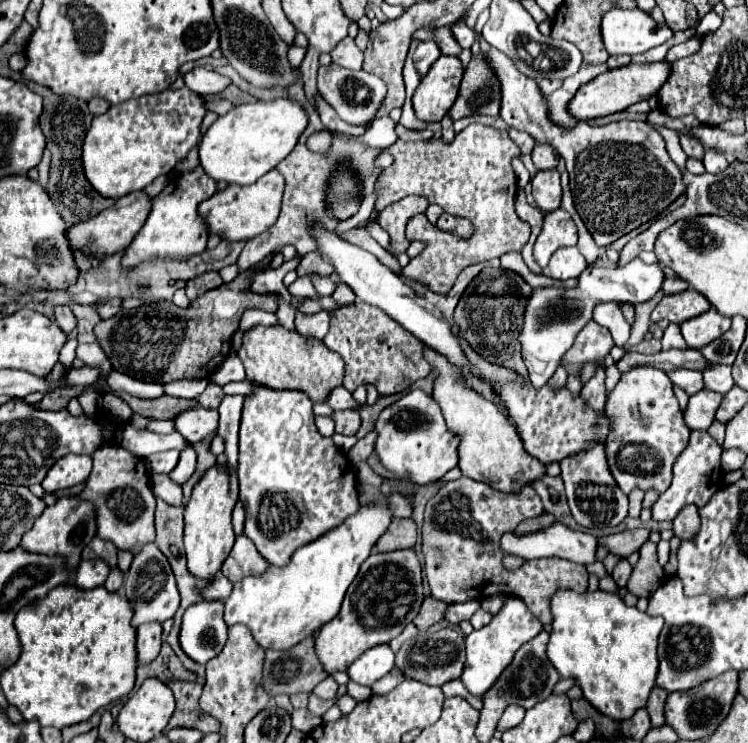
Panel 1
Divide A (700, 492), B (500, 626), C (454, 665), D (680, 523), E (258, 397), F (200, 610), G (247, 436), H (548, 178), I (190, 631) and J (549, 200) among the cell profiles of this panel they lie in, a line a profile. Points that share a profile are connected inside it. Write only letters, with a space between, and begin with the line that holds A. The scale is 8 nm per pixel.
A
B
C
D
E G
F I
H J

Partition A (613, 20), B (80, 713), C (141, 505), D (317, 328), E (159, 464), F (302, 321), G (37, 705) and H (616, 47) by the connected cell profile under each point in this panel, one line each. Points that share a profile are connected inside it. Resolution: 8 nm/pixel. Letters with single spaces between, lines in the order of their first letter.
A H
B G
C
D F
E

